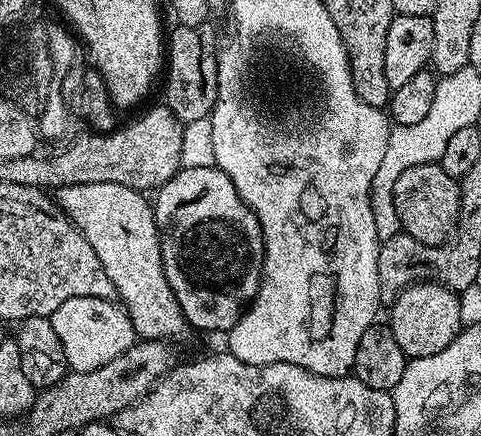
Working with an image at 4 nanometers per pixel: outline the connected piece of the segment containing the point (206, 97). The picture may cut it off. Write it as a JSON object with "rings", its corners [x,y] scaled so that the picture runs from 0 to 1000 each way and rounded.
{"rings":[[[374,55],[362,57],[360,80],[349,80],[347,87],[347,158],[339,170],[339,188],[343,179],[343,225],[339,225],[341,241],[356,248],[360,264],[374,275],[378,284],[393,282],[405,275],[426,275],[441,264],[447,239],[451,236],[451,138],[455,131],[455,103],[451,106],[451,78],[439,64],[441,57],[428,55],[422,60],[380,60]]]}

